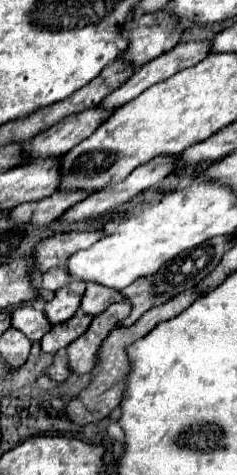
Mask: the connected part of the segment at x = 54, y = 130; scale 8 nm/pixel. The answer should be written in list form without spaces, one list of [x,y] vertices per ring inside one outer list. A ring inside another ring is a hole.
[[[100,106],[88,108],[78,114],[70,114],[46,132],[34,136],[24,144],[26,154],[30,158],[38,156],[64,156],[82,140],[86,140],[114,110],[104,110]]]

